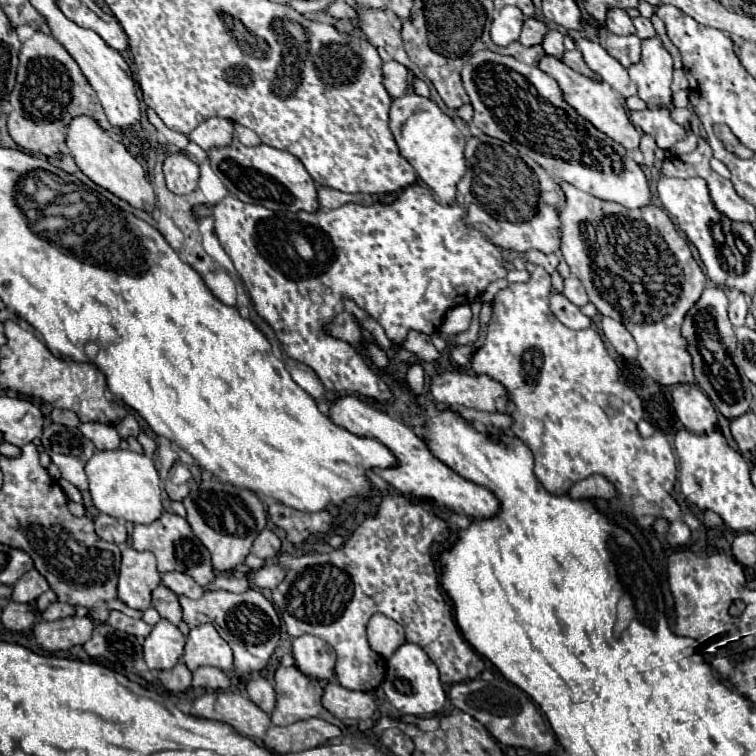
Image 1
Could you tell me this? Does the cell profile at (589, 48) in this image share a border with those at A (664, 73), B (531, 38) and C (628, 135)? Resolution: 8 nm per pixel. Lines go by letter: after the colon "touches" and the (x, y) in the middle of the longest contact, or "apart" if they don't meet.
A: touches (633, 81)
B: apart
C: touches (611, 87)

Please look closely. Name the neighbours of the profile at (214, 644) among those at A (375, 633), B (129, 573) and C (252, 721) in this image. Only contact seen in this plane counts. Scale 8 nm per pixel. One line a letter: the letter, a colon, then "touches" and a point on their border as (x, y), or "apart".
A: apart
B: apart
C: apart

